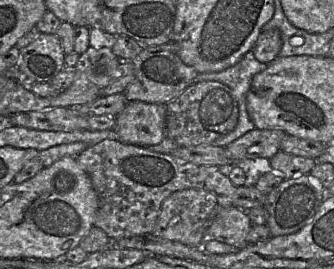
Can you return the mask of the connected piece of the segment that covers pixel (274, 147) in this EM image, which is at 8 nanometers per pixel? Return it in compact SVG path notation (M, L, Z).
M253 129L225 147L232 161L271 159L280 150L285 132L280 129Z

